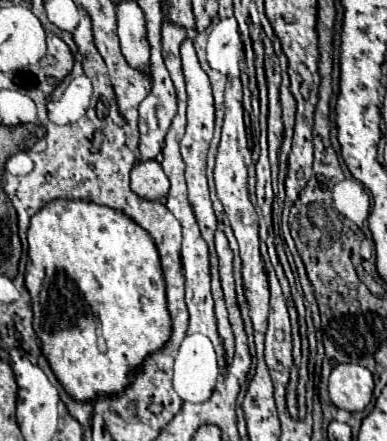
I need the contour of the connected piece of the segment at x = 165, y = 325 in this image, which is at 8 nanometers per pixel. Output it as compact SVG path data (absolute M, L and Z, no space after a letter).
M60 198L60 200L48 202L42 210L38 210L30 218L28 244L30 244L30 250L28 250L30 260L26 266L26 288L32 296L34 332L36 332L38 340L42 342L42 352L48 358L52 372L56 374L56 378L60 380L64 390L80 402L94 400L100 394L106 396L106 392L122 392L122 388L126 388L126 384L130 384L130 372L134 372L134 368L138 368L138 364L142 364L142 360L146 360L146 356L150 356L150 352L156 352L158 348L162 348L162 344L166 344L166 340L170 338L170 314L166 310L166 282L162 276L160 256L158 256L152 236L142 226L138 226L130 216L126 216L122 210L94 204L88 200Z

